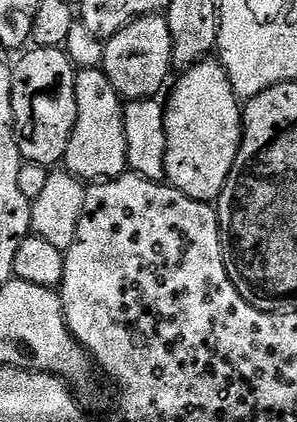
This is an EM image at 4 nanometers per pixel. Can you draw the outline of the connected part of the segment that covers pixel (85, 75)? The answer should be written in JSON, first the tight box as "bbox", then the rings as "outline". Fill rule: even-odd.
{"bbox":[61,67,128,182],"outline":[[[102,67],[81,68],[75,73],[77,122],[71,131],[61,164],[80,182],[116,180],[128,171],[123,105],[119,92]]]}

